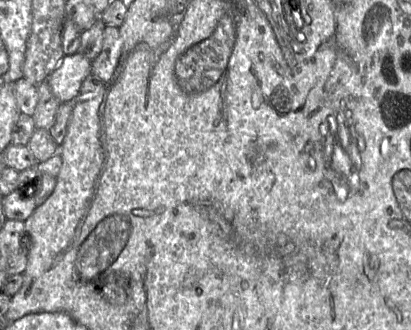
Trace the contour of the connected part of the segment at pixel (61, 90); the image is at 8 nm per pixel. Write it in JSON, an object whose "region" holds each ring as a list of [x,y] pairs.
{"region":[[[74,53],[64,55],[46,81],[54,96],[62,104],[79,95],[81,84],[89,74],[91,74],[91,61],[80,53]]]}

